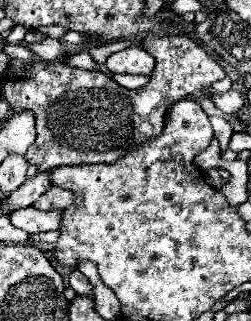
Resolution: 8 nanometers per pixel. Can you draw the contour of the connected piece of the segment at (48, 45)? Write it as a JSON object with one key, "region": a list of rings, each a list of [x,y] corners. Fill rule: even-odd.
{"region":[[[43,39],[39,43],[27,43],[27,49],[33,51],[35,55],[39,55],[41,59],[47,59],[47,61],[53,61],[53,57],[57,57],[59,53],[63,53],[65,49],[61,47],[61,41],[59,39]]]}

